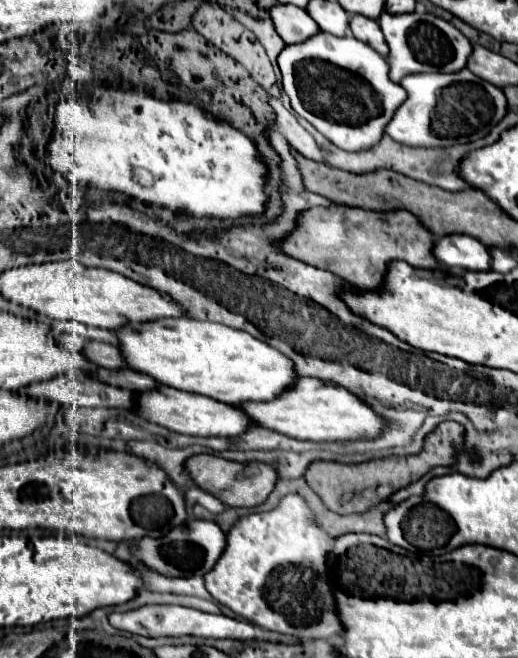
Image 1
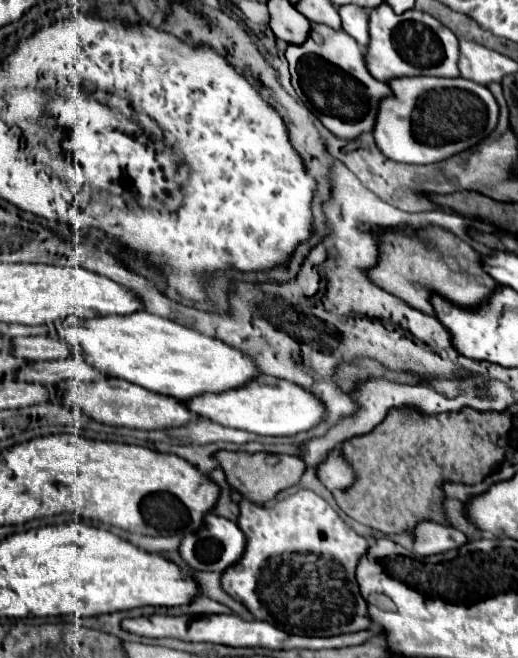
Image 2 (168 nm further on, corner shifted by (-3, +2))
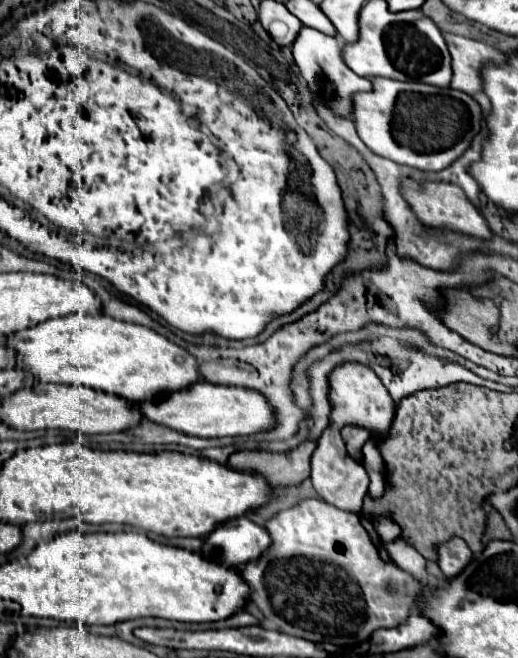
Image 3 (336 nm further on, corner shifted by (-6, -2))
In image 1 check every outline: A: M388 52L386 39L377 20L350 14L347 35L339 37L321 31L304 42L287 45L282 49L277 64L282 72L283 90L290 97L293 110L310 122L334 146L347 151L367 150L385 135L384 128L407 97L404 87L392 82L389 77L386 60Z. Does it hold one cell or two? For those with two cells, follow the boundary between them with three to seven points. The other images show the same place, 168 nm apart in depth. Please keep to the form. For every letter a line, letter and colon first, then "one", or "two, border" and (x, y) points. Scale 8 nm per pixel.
A: two, border (349, 33), (367, 45), (385, 57)

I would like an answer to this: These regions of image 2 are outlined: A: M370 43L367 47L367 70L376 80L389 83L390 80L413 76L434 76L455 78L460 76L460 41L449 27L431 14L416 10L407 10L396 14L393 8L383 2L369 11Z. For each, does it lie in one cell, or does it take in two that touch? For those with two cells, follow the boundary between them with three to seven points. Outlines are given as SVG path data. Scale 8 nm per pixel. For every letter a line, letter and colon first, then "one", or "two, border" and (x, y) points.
A: one

